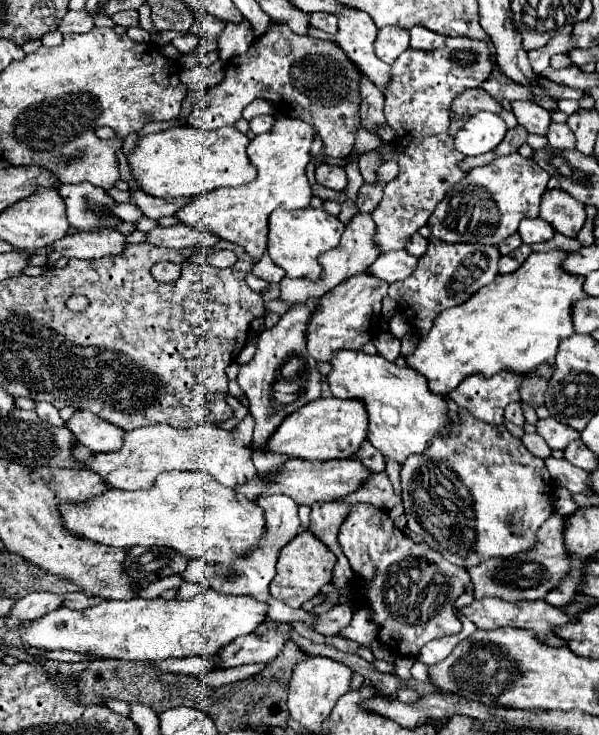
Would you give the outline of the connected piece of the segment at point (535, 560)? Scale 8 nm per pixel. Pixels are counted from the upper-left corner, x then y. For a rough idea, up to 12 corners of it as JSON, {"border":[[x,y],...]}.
{"border":[[554,512],[530,550],[468,568],[474,598],[542,600],[570,570]]}

